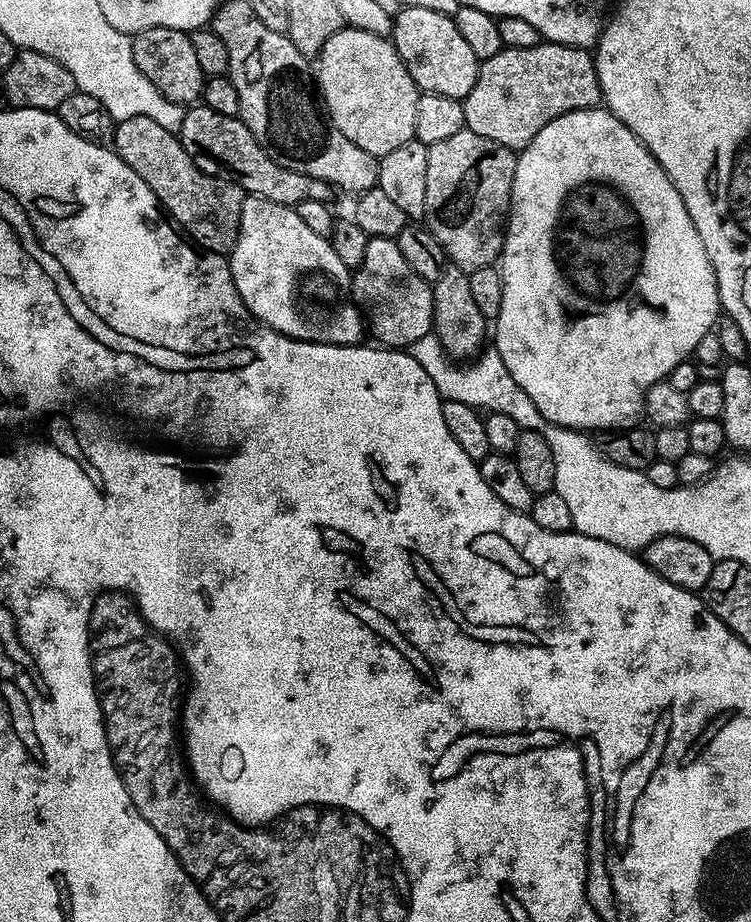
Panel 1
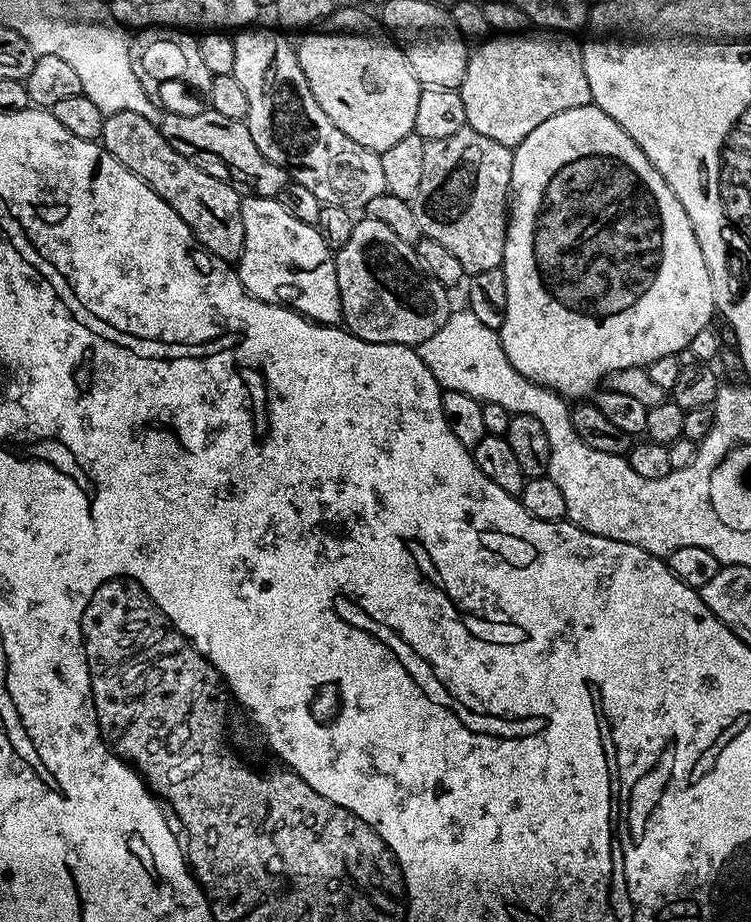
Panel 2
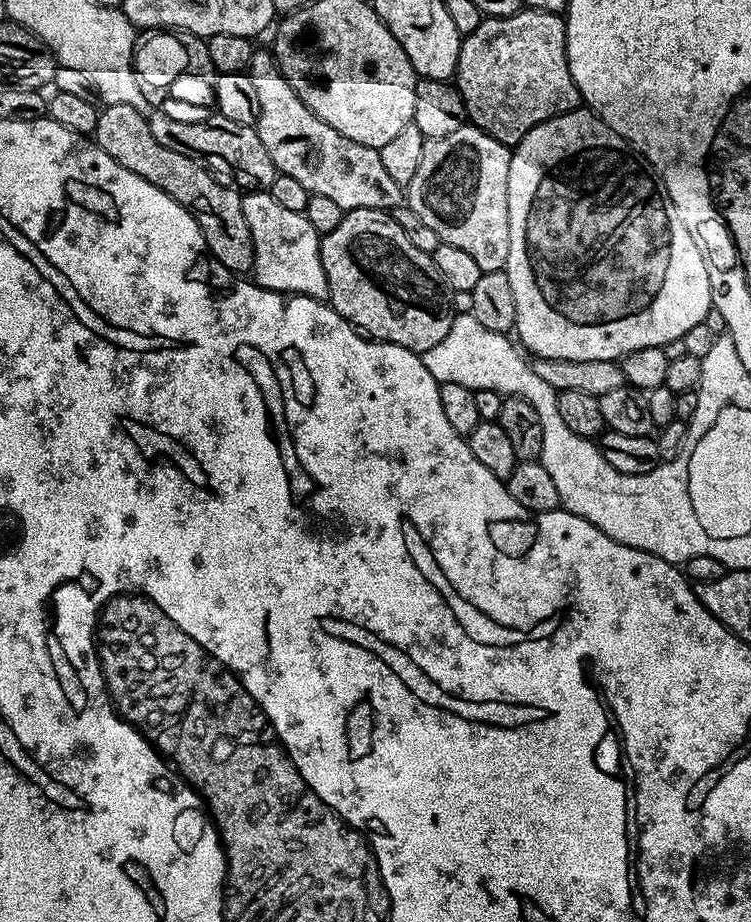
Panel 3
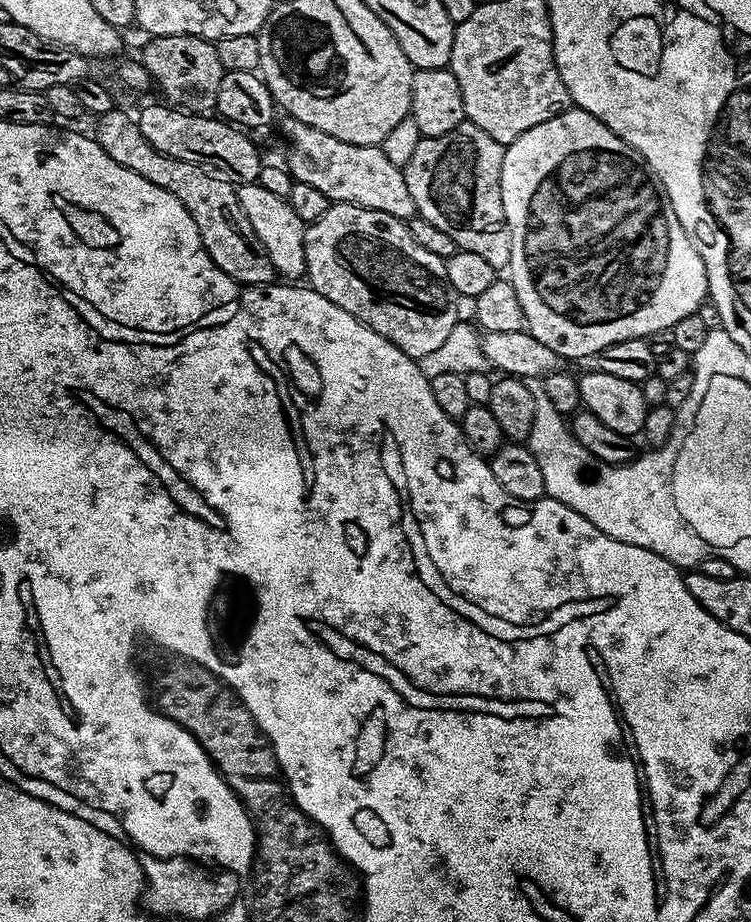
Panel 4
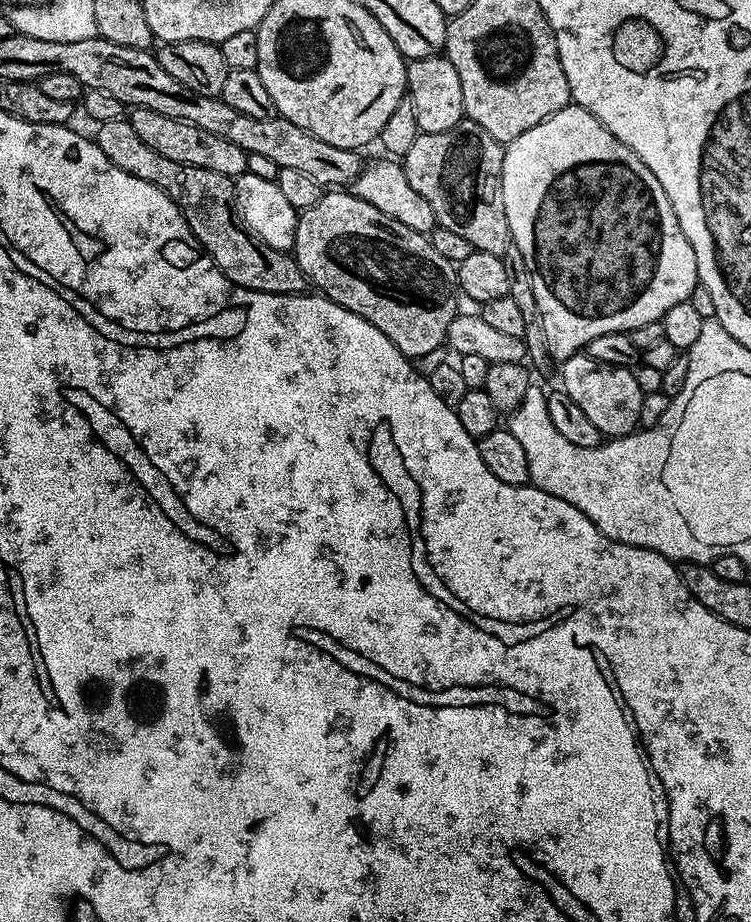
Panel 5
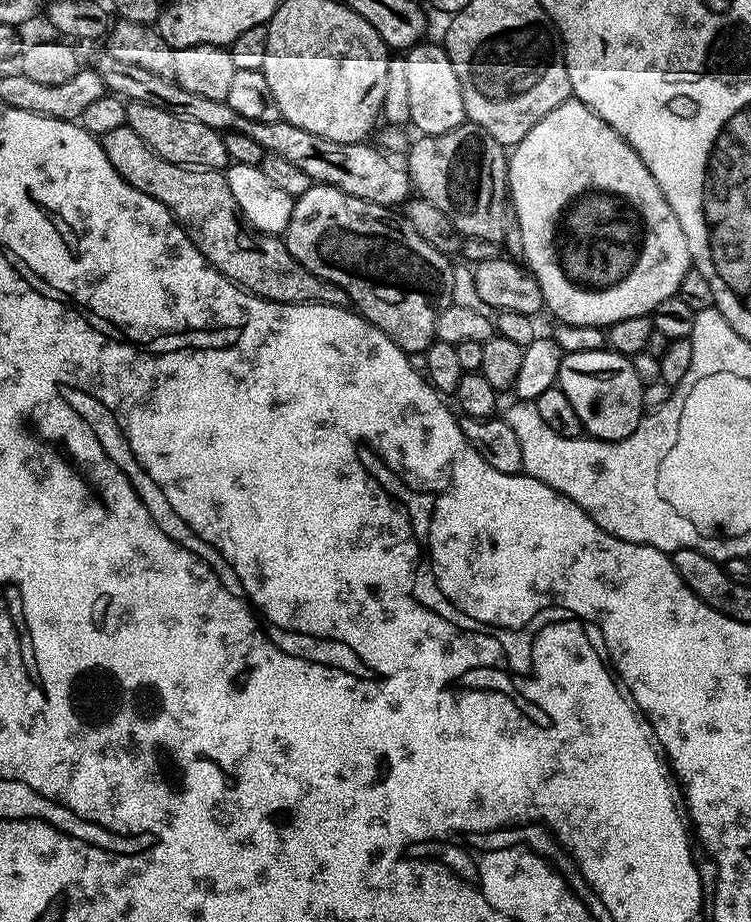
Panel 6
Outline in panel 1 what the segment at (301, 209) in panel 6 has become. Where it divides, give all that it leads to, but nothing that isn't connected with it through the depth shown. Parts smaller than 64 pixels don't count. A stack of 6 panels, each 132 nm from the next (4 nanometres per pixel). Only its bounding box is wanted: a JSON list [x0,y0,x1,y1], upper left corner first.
[350,238,434,350]

